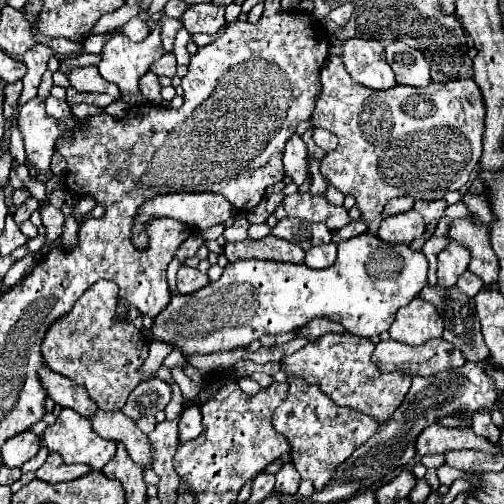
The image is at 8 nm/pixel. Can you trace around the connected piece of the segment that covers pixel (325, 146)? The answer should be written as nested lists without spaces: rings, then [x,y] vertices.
[[[315,129],[313,133],[313,141],[323,149],[323,151],[333,151],[337,147],[337,135],[333,135],[331,131],[325,129]]]

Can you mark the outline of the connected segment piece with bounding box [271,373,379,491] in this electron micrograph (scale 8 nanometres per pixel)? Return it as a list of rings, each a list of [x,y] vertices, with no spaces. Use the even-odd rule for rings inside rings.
[[[287,373],[287,399],[273,411],[273,429],[291,443],[293,465],[301,479],[311,479],[315,491],[321,491],[333,477],[335,469],[377,431],[379,421],[351,407],[333,403],[317,385],[305,383],[301,377]]]

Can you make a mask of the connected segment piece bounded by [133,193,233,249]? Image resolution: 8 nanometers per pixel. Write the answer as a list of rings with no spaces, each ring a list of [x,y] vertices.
[[[167,193],[167,195],[155,195],[151,197],[149,201],[145,201],[139,211],[137,211],[137,217],[135,217],[135,223],[133,223],[133,245],[137,249],[145,249],[149,247],[149,239],[147,239],[147,231],[145,231],[145,225],[153,219],[161,219],[161,217],[171,217],[171,219],[177,219],[197,231],[203,231],[207,227],[211,227],[209,223],[217,225],[217,223],[225,223],[229,217],[233,217],[233,205],[223,197],[223,195],[217,195],[217,193]]]

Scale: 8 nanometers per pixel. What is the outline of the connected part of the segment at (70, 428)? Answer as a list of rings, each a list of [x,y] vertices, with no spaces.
[[[63,409],[57,417],[57,421],[53,425],[47,425],[45,433],[43,433],[43,443],[47,445],[49,451],[59,453],[65,463],[85,463],[91,469],[101,469],[105,463],[109,463],[109,459],[113,459],[115,455],[115,441],[107,441],[103,437],[97,435],[97,431],[91,427],[91,421],[77,415],[77,411],[73,409]]]

